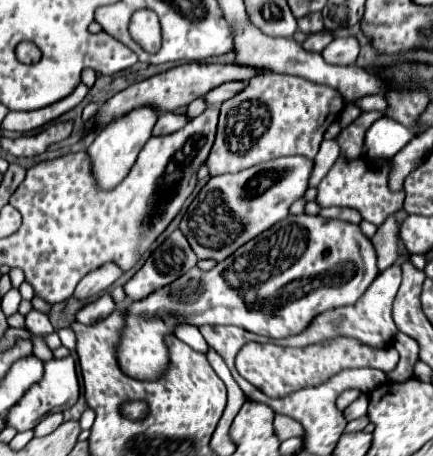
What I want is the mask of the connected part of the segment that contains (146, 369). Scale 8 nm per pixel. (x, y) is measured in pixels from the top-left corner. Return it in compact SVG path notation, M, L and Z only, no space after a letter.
M289 215L281 223L269 227L269 231L263 231L257 239L251 239L239 247L229 259L217 263L211 271L199 271L195 267L193 271L185 273L183 279L177 279L177 283L155 291L143 301L131 303L127 309L127 325L117 351L119 365L135 379L157 379L167 367L167 347L163 337L169 335L179 321L193 323L197 327L205 323L237 325L251 333L273 339L297 335L311 323L315 315L327 309L357 303L357 299L369 289L377 275L377 253L371 239L361 233L359 225L341 219L325 219L321 215Z

